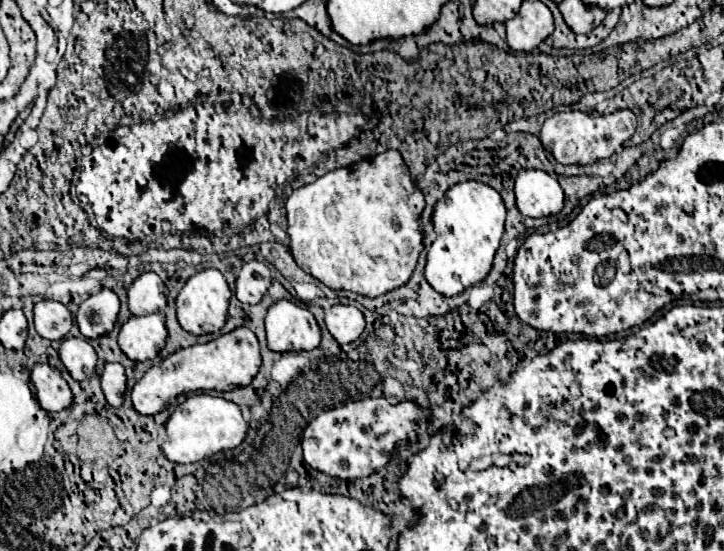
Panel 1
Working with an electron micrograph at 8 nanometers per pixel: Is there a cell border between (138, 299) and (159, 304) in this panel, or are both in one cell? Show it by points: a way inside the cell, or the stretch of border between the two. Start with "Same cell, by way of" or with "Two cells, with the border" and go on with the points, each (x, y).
Same cell, by way of (149, 301)

